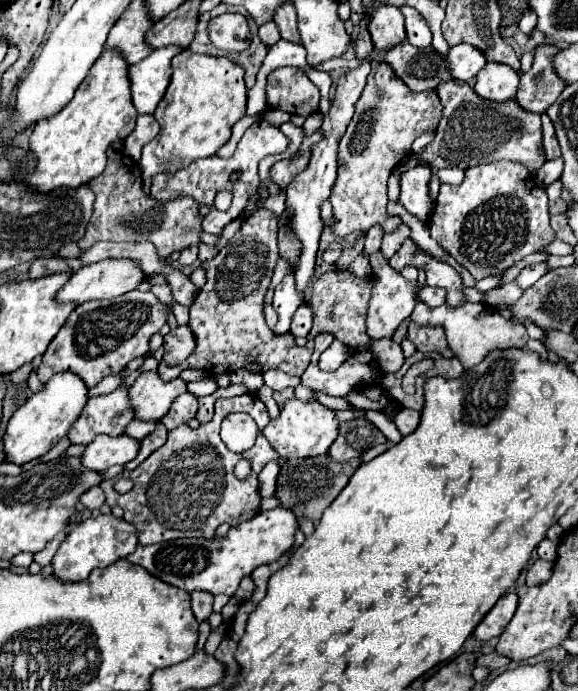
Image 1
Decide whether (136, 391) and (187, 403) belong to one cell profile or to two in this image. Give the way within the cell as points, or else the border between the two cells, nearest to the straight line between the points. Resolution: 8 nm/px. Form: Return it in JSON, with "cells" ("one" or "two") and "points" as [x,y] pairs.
{"cells":"two","points":[[162,421],[162,418],[169,412],[170,406],[173,404],[173,401],[175,399],[178,399],[182,394],[185,394],[187,391]]}

